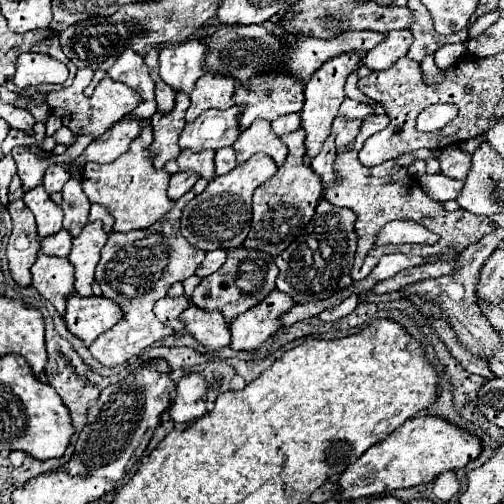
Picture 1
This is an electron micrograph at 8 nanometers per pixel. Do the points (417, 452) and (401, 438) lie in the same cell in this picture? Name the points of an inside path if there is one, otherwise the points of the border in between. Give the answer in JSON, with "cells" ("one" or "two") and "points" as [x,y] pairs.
{"cells":"one","points":[[405,449]]}

